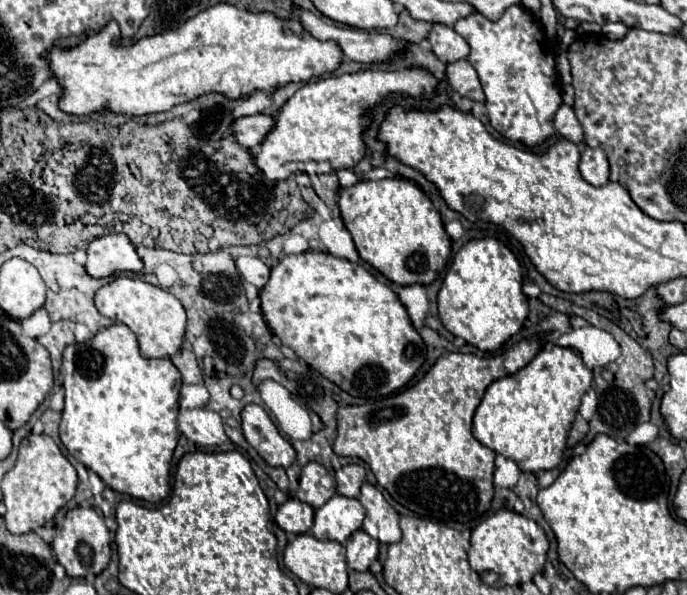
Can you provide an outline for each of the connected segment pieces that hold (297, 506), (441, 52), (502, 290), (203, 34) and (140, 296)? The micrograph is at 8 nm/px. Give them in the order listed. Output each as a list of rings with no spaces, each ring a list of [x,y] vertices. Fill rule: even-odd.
[[[288,497],[288,501],[278,507],[278,513],[274,519],[280,525],[280,529],[284,529],[286,533],[300,535],[300,533],[310,531],[314,509],[296,497]]]
[[[436,23],[432,27],[432,33],[428,35],[428,41],[432,45],[434,55],[444,63],[454,63],[454,61],[466,59],[470,53],[470,45],[448,25]]]
[[[494,237],[468,241],[454,257],[440,293],[438,311],[442,325],[480,351],[500,349],[516,335],[528,317],[528,297],[522,293],[522,267],[514,253]]]
[[[228,3],[200,11],[176,31],[144,37],[130,45],[114,45],[114,37],[118,37],[118,25],[110,21],[98,35],[88,37],[82,45],[66,51],[52,49],[48,53],[50,67],[64,87],[64,95],[60,99],[62,111],[72,115],[90,115],[94,111],[110,109],[126,115],[144,115],[168,111],[174,105],[212,91],[224,93],[230,99],[238,99],[254,91],[270,93],[274,87],[292,81],[310,81],[312,75],[332,73],[342,61],[342,53],[336,49],[336,45],[332,45],[332,41],[316,41],[296,19],[280,21],[274,13],[250,13]]]
[[[116,277],[96,291],[94,303],[100,315],[124,323],[136,333],[142,357],[172,357],[172,353],[182,347],[186,331],[186,313],[182,303],[172,293],[154,287],[142,279]]]

